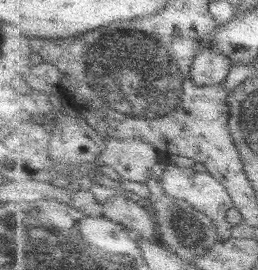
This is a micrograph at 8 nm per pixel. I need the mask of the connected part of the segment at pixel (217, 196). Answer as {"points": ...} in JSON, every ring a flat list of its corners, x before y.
{"points":[[170,164,163,173,161,177,161,184,165,187,165,192,167,196,176,198,178,200,183,200,190,203,196,209,210,215,212,219,215,220,218,233,221,235,222,239,229,240,235,238,233,234,233,227,228,222,228,211,235,207,235,202,228,192,226,184,221,183,214,175,209,172,198,173,194,169,182,169,176,167,174,164]]}

